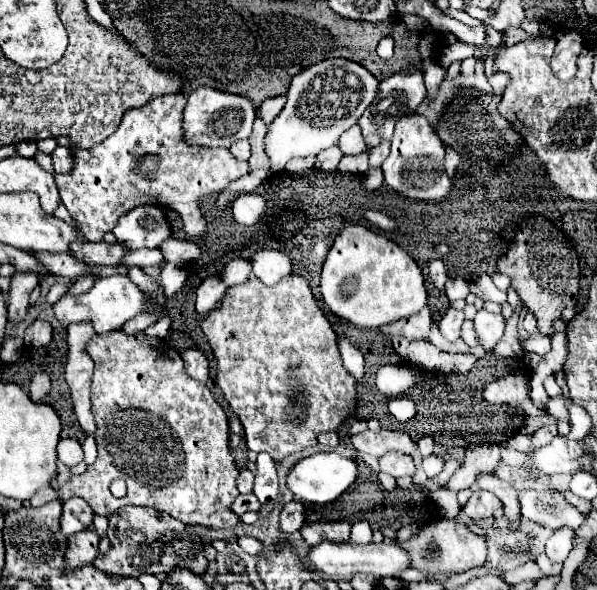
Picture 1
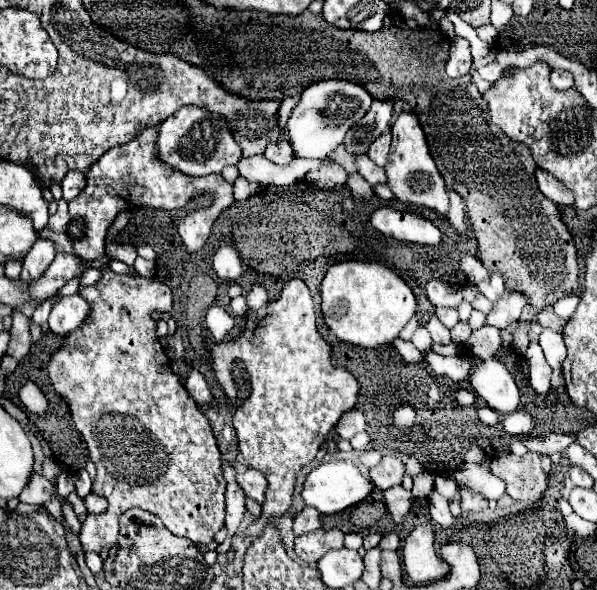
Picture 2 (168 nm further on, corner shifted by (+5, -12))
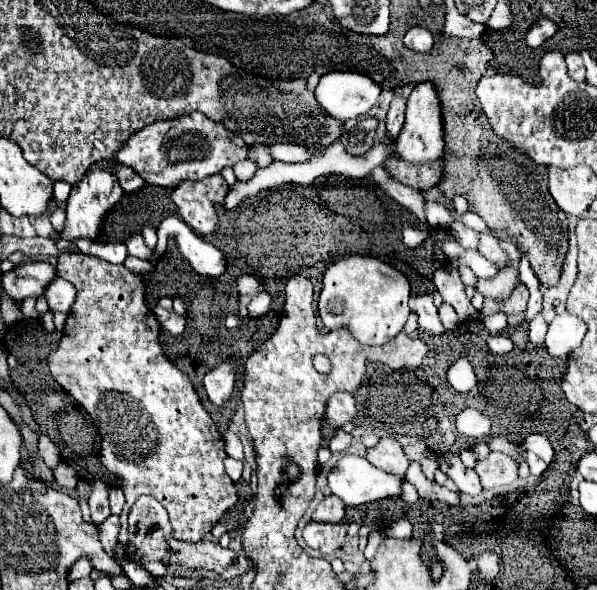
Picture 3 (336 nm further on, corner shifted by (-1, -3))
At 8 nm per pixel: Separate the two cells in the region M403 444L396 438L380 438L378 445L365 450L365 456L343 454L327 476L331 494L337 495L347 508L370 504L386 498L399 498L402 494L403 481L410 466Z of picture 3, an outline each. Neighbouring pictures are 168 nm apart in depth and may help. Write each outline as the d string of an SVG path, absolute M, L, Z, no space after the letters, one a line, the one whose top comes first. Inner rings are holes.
M380 438L376 447L365 450L365 459L390 474L405 476L411 461L403 446L396 438Z
M343 454L327 476L331 494L337 495L347 508L370 504L386 498L399 498L402 494L403 476L397 476L372 465L365 456Z

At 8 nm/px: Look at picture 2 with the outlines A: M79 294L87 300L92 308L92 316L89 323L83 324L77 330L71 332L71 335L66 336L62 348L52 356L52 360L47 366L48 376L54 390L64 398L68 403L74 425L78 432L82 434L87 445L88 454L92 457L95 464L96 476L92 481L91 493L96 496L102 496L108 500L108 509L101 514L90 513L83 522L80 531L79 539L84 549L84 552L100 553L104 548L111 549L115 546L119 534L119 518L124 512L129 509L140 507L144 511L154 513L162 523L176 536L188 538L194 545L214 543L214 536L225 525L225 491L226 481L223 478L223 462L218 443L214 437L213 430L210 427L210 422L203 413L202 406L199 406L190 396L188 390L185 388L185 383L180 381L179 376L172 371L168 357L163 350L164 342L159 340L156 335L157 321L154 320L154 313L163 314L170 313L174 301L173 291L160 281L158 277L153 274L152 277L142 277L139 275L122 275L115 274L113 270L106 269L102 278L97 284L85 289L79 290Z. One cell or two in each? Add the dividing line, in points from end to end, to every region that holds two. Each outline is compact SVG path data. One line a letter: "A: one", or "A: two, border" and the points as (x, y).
A: one

